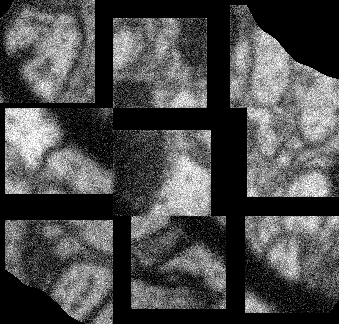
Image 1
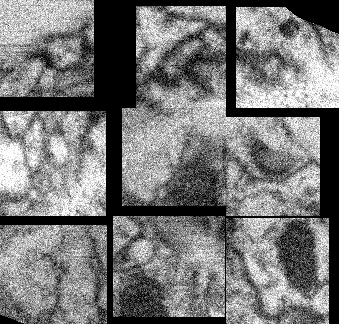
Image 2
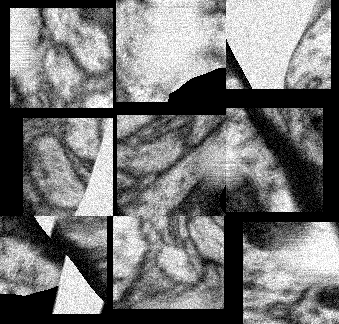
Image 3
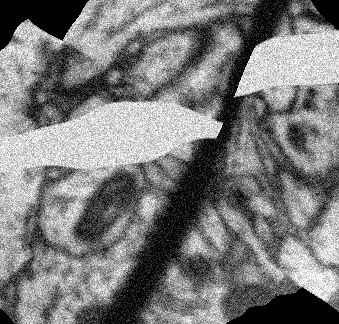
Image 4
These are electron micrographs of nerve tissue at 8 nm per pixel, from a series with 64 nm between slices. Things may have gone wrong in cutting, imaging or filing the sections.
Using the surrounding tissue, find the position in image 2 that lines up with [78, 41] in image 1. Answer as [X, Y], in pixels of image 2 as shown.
[256, 267]

